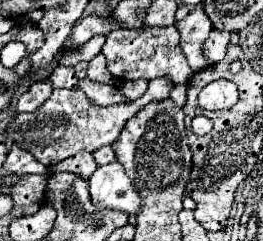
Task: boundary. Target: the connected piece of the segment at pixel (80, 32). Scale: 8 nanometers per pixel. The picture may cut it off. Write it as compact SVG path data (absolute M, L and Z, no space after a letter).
M86 16L82 18L78 24L74 24L72 28L72 34L66 38L66 44L64 48L78 48L82 44L86 44L92 36L96 34L110 34L114 28L122 26L118 22L114 22L112 18L100 18L100 16Z

